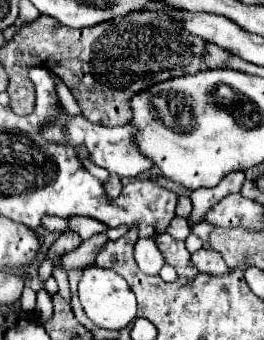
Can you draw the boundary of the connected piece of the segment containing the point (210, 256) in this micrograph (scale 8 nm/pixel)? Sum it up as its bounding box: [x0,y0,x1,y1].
[191,249,229,275]

